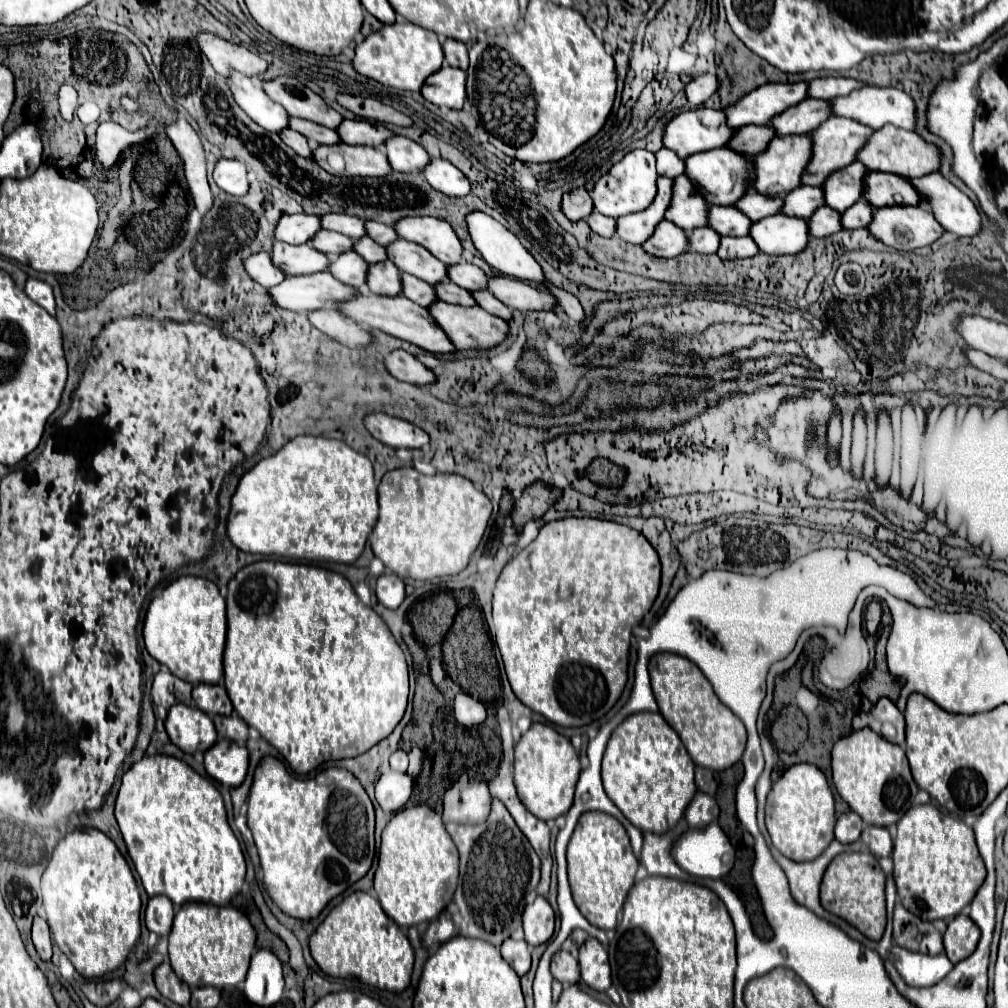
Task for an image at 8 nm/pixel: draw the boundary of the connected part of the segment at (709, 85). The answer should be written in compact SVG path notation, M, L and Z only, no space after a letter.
M701 74L697 78L693 78L685 90L687 100L691 104L691 108L703 104L705 100L709 100L719 88L719 78L717 74Z

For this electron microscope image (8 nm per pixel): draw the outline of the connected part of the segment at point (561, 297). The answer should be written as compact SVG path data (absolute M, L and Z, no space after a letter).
M545 282L545 288L557 296L557 300L559 300L563 312L565 312L573 322L577 322L577 324L583 324L583 322L585 322L585 310L581 308L579 300L577 300L573 294L567 294L565 290L555 288L555 286L549 284L549 282Z

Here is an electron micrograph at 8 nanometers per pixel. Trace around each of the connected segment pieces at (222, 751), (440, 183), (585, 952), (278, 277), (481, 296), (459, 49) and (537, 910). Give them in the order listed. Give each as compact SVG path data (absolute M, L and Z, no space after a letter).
M219 740L205 752L205 770L207 774L225 784L225 786L241 786L249 768L249 750L245 746L233 744L233 740Z
M431 158L429 168L425 168L423 176L433 188L447 196L467 196L471 192L471 184L465 174L443 158Z
M587 938L587 942L579 948L579 966L581 980L593 990L603 992L611 986L609 956L597 938Z
M259 252L259 254L253 254L251 258L247 258L245 268L247 268L249 276L253 276L253 280L265 288L277 286L287 278L287 274L273 264L273 260L267 252Z
M473 292L473 298L475 298L477 304L479 304L483 310L487 310L489 314L503 318L505 322L511 322L513 310L511 310L509 306L505 306L501 300L497 300L491 292Z
M447 38L445 44L443 44L443 52L445 52L445 60L455 66L455 68L461 68L461 70L467 70L469 66L469 56L467 56L467 46L463 42L457 42L457 40L451 40Z
M537 896L531 904L527 904L523 914L523 930L525 940L531 946L545 944L555 930L555 912L545 896Z

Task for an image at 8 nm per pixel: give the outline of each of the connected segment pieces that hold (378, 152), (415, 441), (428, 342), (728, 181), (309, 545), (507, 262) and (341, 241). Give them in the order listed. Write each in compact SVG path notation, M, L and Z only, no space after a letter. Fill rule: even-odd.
M319 146L315 150L315 162L329 174L359 176L359 178L383 178L391 172L391 164L381 148L371 146ZM331 154L341 154L345 166L335 168L329 164Z
M387 414L367 416L365 426L373 434L373 438L391 448L421 448L429 444L427 432L401 418L393 418Z
M363 290L353 300L345 302L345 304L339 304L339 310L345 312L349 318L361 322L361 324L377 328L377 330L381 330L385 334L391 334L395 338L407 340L407 342L411 342L411 344L431 352L431 354L451 354L451 352L457 352L457 348L453 346L449 336L443 332L443 328L433 320L429 310L419 306L419 304L415 304L415 302L411 302L405 296L395 296L395 298L373 296L371 292Z
M727 146L693 154L685 160L685 166L687 166L687 176L707 194L715 196L715 204L735 204L737 200L741 200L741 196L747 194L747 190L755 182L753 158L739 154Z
M295 436L277 454L263 458L239 482L231 498L227 534L243 552L277 554L311 562L355 562L377 522L377 486L367 456L355 452L341 440L321 436Z
M473 212L467 216L467 224L469 224L469 234L473 238L475 248L481 252L481 256L487 260L487 264L505 274L505 276L515 276L521 280L535 280L535 282L545 282L545 276L541 272L541 266L535 262L535 258L523 248L523 244L517 240L515 234L511 234L505 226L501 226L497 220L493 220L491 216L483 214L483 212Z
M321 230L315 240L311 242L317 250L325 252L329 258L337 258L341 252L349 252L353 250L355 246L355 240L345 236L345 234L339 234L339 232L333 232L333 230Z

